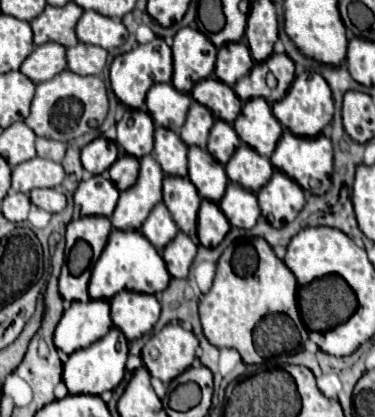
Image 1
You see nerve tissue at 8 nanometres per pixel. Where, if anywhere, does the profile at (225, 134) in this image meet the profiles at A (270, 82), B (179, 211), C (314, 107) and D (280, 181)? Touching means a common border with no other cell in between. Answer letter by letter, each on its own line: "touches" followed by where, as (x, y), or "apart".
A: apart
B: apart
C: apart
D: apart

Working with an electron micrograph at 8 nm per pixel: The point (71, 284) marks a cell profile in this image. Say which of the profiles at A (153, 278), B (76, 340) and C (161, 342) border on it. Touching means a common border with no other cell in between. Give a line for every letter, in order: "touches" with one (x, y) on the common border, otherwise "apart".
A: touches (87, 288)
B: touches (81, 301)
C: apart

